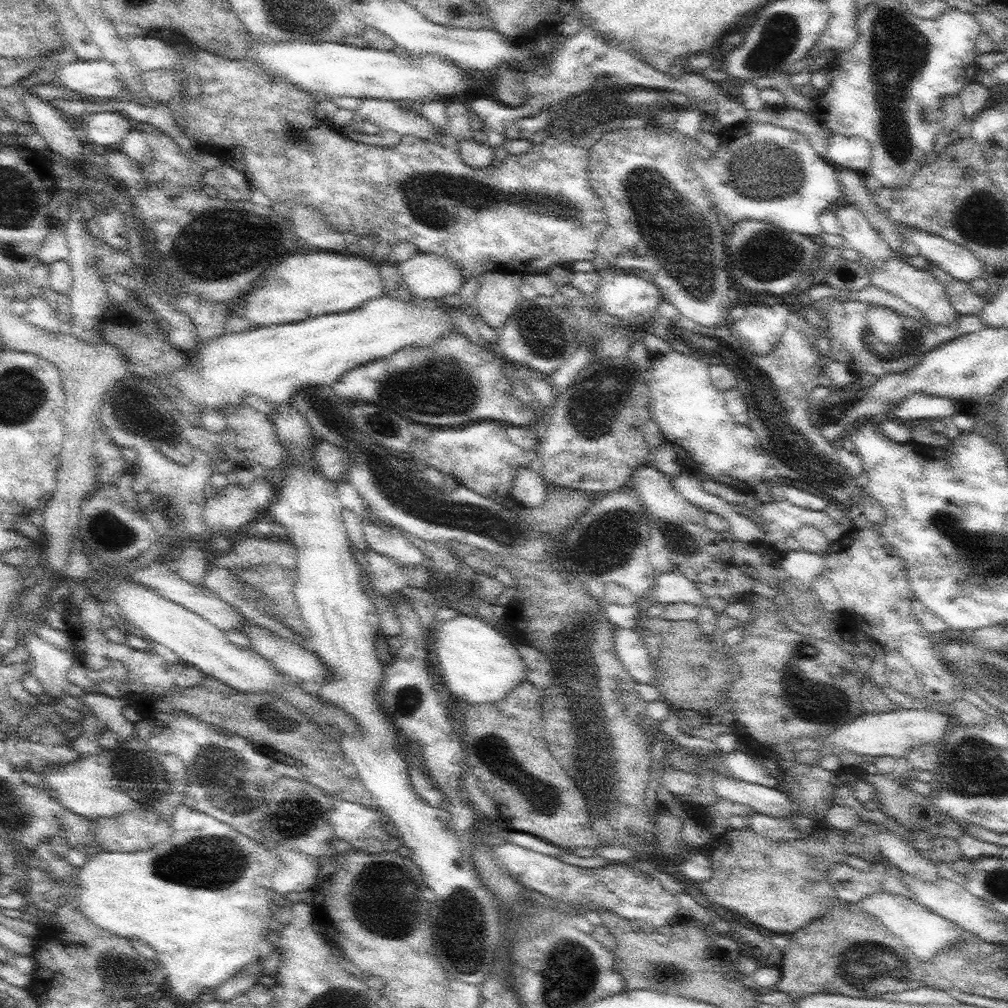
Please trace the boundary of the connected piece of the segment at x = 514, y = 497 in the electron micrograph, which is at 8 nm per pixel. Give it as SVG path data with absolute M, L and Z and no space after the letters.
M518 468L510 491L510 502L529 510L544 505L550 485L543 474L528 468Z

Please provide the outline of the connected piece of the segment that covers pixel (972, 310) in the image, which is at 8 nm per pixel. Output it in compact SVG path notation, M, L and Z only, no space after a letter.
M934 263L928 264L928 270L934 273L934 276L938 277L938 280L944 285L946 294L958 314L979 315L982 313L986 306L986 299L974 292L971 282L956 280Z

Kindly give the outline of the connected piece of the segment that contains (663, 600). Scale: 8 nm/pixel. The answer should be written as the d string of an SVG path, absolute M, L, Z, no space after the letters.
M673 571L662 574L658 576L651 589L653 602L660 602L660 604L688 602L704 608L709 601L696 586L696 583L686 579L686 576L680 572Z

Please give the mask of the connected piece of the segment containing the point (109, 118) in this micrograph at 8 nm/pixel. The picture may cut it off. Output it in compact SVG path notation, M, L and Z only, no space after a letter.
M119 112L94 113L83 125L89 141L101 148L118 144L136 125Z

